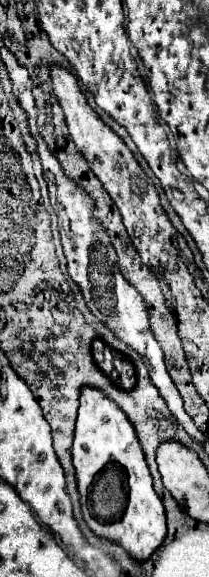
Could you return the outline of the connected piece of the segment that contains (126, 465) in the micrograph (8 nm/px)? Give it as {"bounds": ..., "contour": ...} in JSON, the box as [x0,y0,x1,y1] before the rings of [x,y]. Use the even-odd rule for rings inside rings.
{"bounds":[72,386,166,560],"contour":[[[82,386],[72,446],[82,512],[88,526],[104,538],[124,546],[136,560],[146,560],[164,542],[166,514],[152,486],[142,446],[124,410],[94,386]]]}

